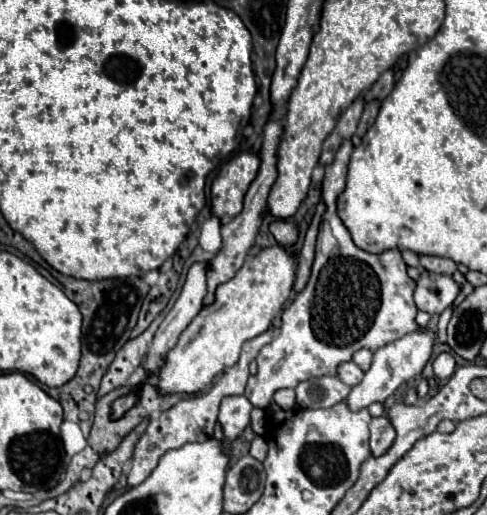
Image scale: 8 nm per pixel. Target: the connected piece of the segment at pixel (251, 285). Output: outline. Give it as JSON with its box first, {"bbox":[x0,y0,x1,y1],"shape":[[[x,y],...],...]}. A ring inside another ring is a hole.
{"bbox":[157,245,297,393],"shape":[[[281,245],[261,249],[253,261],[247,261],[237,275],[219,285],[215,303],[201,309],[201,313],[181,333],[177,345],[167,353],[165,365],[157,371],[161,393],[197,393],[205,389],[217,373],[233,367],[239,359],[241,345],[265,333],[283,303],[289,299],[297,275],[297,255]]]}

